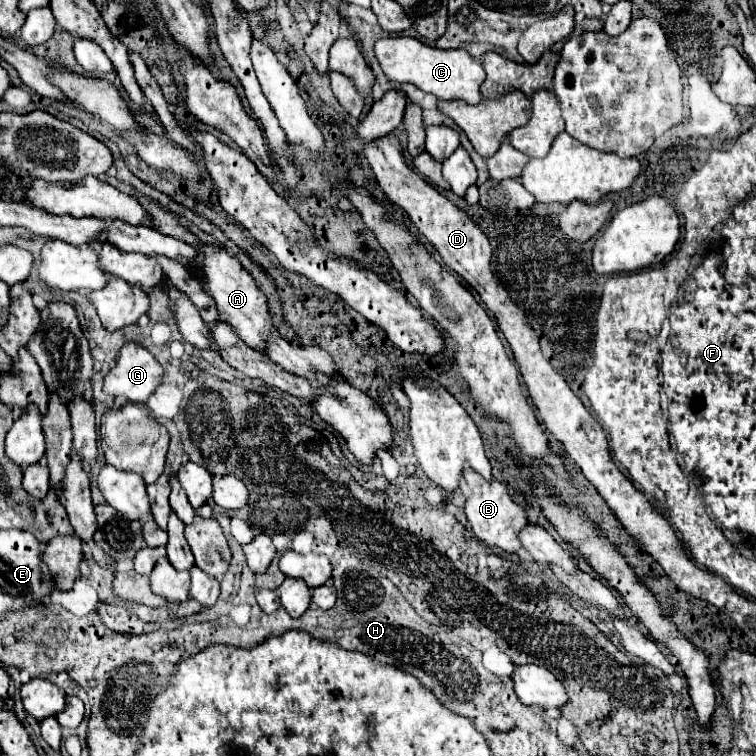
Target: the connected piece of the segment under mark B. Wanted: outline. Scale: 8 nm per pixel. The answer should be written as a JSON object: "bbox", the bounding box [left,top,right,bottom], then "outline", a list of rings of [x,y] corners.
{"bbox":[465,469,527,555],"outline":[[[465,469],[465,481],[471,487],[471,497],[467,499],[465,513],[467,513],[467,521],[473,527],[475,537],[489,547],[499,547],[505,553],[515,555],[521,549],[519,531],[527,525],[527,515],[523,507],[511,501],[505,485],[499,481],[485,481],[481,475],[473,473],[471,469]]]}

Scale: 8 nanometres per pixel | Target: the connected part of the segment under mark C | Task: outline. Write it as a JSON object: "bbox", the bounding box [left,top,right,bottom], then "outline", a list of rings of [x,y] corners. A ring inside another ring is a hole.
{"bbox":[375,37,485,103],"outline":[[[383,37],[375,43],[375,57],[389,81],[411,83],[443,101],[455,101],[455,99],[461,99],[465,103],[481,101],[479,85],[485,79],[485,71],[481,67],[481,61],[473,59],[463,49],[445,51],[427,47],[413,37]]]}

